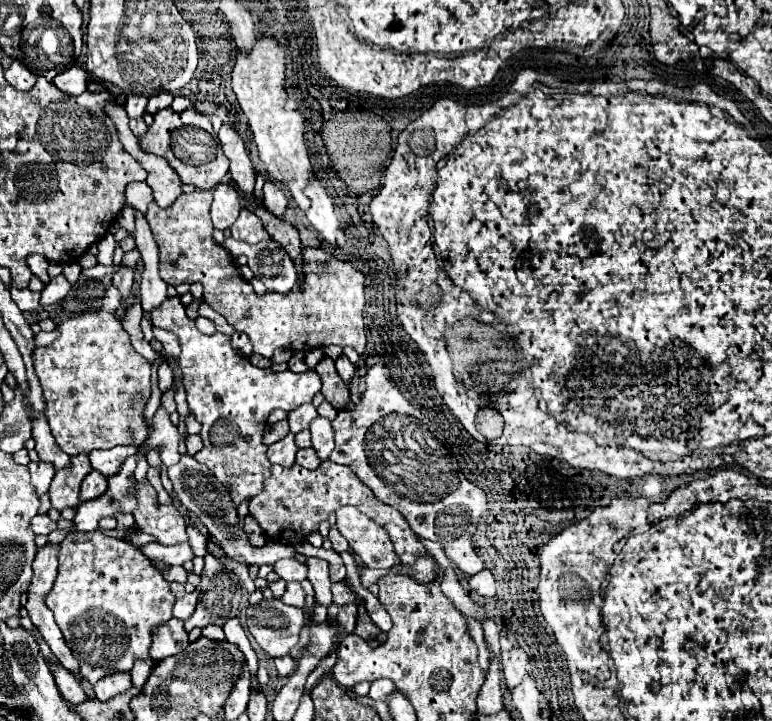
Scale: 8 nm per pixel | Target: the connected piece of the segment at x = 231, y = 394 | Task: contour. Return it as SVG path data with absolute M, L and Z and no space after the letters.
M178 296L164 300L150 316L154 326L174 332L182 344L182 354L178 358L182 382L188 394L188 406L202 424L200 436L204 440L204 448L194 458L200 464L206 464L218 480L228 484L236 504L260 494L272 466L266 458L266 446L262 444L270 412L276 408L296 410L298 406L312 402L322 386L320 376L314 370L296 374L292 370L272 372L270 368L262 370L252 366L246 356L232 348L230 336L220 332L212 336L202 334L194 320L186 316L186 308L180 304Z

